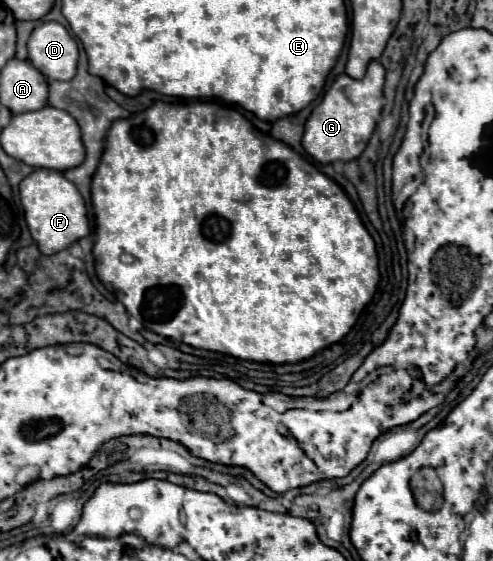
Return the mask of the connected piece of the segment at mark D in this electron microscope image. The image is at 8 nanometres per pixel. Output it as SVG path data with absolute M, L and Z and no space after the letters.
M42 22L28 40L28 60L48 80L72 80L78 64L78 44L58 22Z

